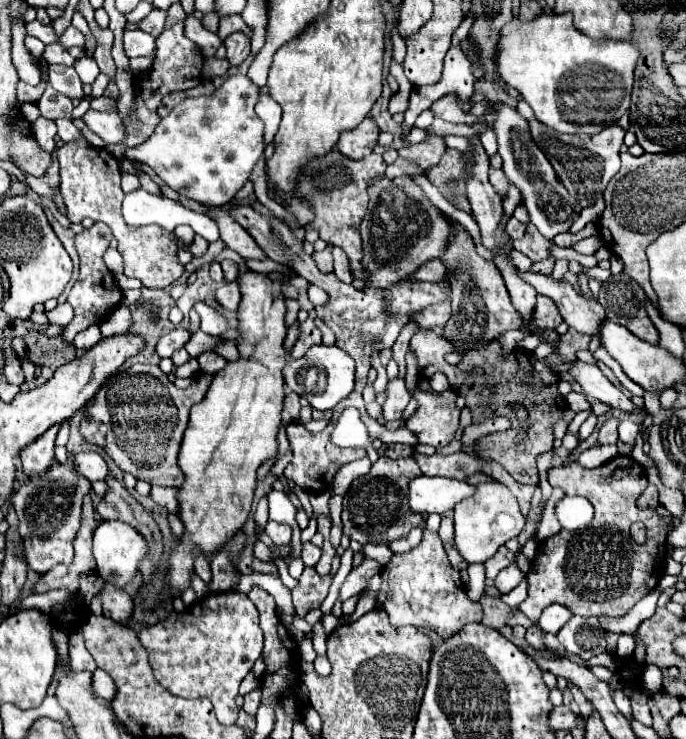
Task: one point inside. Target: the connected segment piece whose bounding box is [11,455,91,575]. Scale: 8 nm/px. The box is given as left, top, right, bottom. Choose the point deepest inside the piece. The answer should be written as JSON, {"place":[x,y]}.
{"place":[48,507]}

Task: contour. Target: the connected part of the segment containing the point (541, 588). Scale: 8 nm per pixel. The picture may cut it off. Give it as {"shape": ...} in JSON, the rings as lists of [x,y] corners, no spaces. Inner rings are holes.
{"shape":[[[617,455],[611,461],[607,461],[601,467],[595,469],[583,469],[577,463],[571,463],[569,467],[555,467],[547,471],[547,479],[551,485],[561,485],[567,495],[581,495],[591,501],[595,507],[595,517],[591,525],[577,529],[577,531],[559,531],[557,535],[541,541],[537,545],[537,553],[531,561],[531,569],[527,573],[527,591],[529,597],[525,603],[519,605],[519,609],[537,623],[543,609],[559,603],[571,609],[573,615],[581,617],[597,617],[597,615],[609,615],[609,617],[621,617],[625,615],[639,599],[643,599],[651,589],[657,587],[659,579],[665,573],[665,523],[657,517],[655,511],[639,511],[637,509],[637,497],[647,487],[647,471],[643,465],[639,465],[629,455]],[[635,521],[643,521],[647,527],[647,543],[637,545],[631,539],[629,527]]]}

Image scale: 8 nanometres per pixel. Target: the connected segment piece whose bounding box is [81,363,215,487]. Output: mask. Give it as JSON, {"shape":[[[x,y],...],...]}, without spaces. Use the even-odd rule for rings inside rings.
{"shape":[[[133,365],[125,371],[115,373],[107,383],[101,385],[93,401],[87,405],[81,435],[103,447],[109,457],[119,465],[121,471],[133,473],[137,479],[149,481],[151,485],[183,485],[183,471],[177,465],[183,431],[187,429],[187,417],[195,403],[199,403],[215,375],[197,373],[195,381],[187,389],[177,389],[157,365]],[[171,405],[171,423],[157,423],[157,411],[167,411]]]}

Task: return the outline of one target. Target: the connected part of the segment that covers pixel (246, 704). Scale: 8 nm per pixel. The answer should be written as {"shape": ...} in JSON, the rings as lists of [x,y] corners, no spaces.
{"shape":[[[257,685],[251,693],[247,693],[245,697],[243,697],[245,701],[243,701],[243,709],[249,713],[249,715],[255,715],[257,713],[257,707],[259,707],[259,703],[261,703],[261,685]]]}

